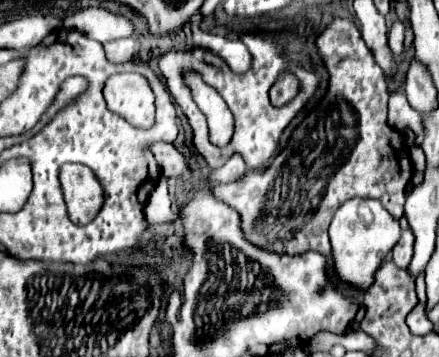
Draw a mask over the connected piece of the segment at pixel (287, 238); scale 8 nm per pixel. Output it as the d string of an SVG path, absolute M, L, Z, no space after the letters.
M336 18L316 38L316 50L322 56L328 70L328 88L324 96L312 106L304 120L290 136L290 144L276 154L274 162L260 172L246 172L244 178L230 184L230 206L240 214L240 228L248 242L264 250L280 254L300 254L314 250L318 254L330 254L328 226L340 204L350 198L374 198L394 216L404 214L406 186L412 178L412 160L398 130L388 126L386 102L388 84L380 66L374 62L372 52L364 44L358 26L352 20Z

